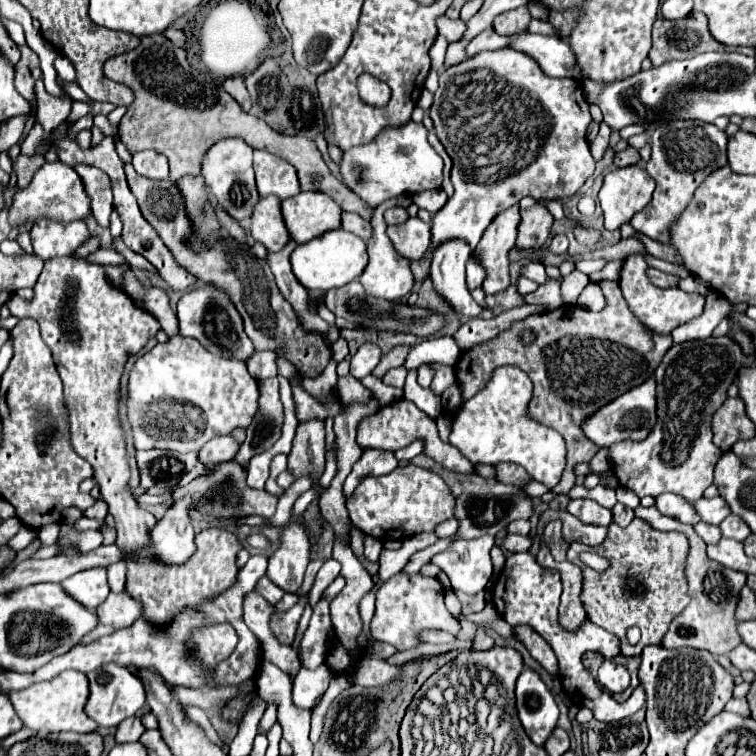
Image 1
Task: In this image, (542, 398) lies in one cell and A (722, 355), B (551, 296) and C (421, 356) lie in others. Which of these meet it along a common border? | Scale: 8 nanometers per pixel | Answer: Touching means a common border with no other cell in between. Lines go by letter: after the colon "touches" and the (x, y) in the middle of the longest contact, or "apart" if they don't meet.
A: touches (661, 359)
B: touches (556, 308)
C: touches (458, 358)

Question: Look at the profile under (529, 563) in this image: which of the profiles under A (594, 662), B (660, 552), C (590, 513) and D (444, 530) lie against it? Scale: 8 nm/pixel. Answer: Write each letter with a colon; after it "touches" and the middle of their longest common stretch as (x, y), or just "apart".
A: touches (585, 665)
B: touches (607, 631)
C: apart
D: apart

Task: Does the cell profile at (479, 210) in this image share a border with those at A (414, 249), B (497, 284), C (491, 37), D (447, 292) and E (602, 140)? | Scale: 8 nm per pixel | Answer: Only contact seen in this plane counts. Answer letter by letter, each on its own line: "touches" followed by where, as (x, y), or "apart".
A: touches (431, 238)
B: touches (491, 221)
C: touches (488, 50)
D: touches (450, 240)
E: touches (591, 153)

